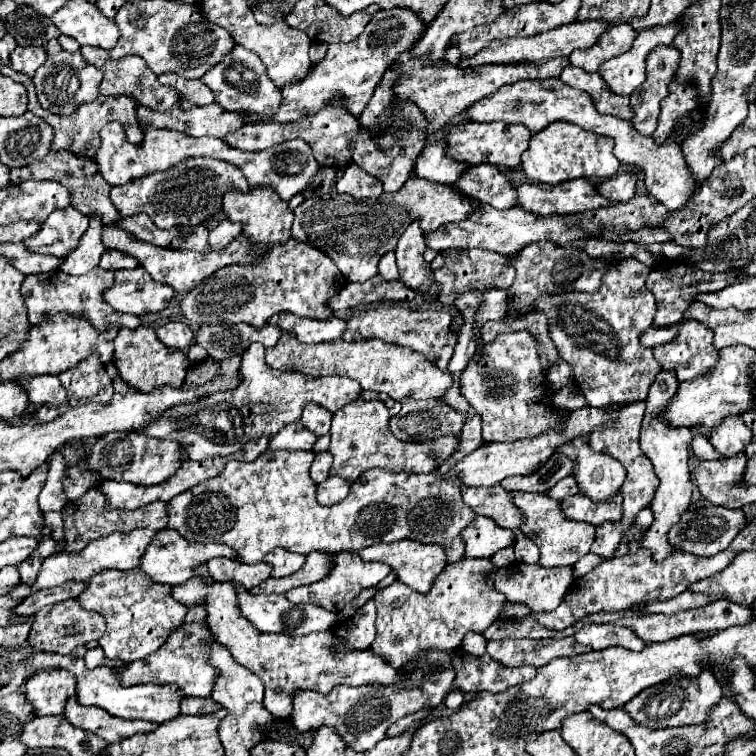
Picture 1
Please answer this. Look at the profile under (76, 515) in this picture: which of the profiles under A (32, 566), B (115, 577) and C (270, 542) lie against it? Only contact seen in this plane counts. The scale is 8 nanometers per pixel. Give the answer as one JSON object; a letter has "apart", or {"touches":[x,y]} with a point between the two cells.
{"A":"apart","B":"apart","C":{"touches":[166,514]}}

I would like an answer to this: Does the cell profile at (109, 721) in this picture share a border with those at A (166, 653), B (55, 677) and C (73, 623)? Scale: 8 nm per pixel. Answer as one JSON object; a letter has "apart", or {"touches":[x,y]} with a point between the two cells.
{"A":"apart","B":{"touches":[65,703]},"C":"apart"}

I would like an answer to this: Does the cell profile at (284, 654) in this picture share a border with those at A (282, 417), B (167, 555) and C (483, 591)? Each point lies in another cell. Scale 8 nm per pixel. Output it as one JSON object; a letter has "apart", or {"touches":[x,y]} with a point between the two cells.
{"A":"apart","B":{"touches":[183,582]},"C":{"touches":[384,659]}}

